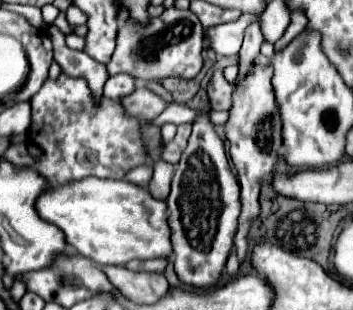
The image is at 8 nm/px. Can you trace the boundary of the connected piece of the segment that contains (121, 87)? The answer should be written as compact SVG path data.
M118 73L118 75L112 75L106 85L104 85L104 97L110 97L110 99L122 99L126 95L130 95L132 91L136 89L136 79L132 79L132 75L124 75L124 73Z

